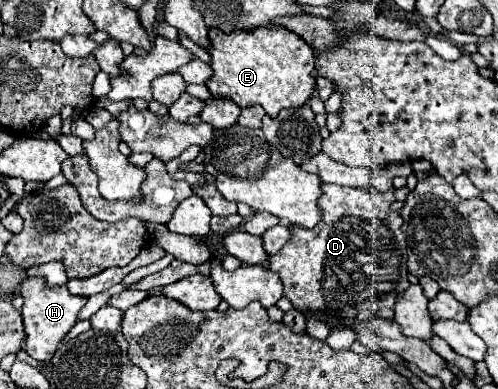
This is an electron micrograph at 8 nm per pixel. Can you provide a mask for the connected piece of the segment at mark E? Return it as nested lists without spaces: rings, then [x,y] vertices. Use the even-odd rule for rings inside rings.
[[[271,25],[271,27],[257,27],[257,31],[253,29],[253,31],[231,31],[231,33],[209,29],[209,43],[211,45],[207,53],[211,55],[213,75],[205,85],[213,97],[227,97],[235,101],[239,107],[261,105],[271,117],[275,117],[281,109],[305,105],[315,93],[315,79],[313,79],[315,53],[299,35],[287,31],[285,27]]]

